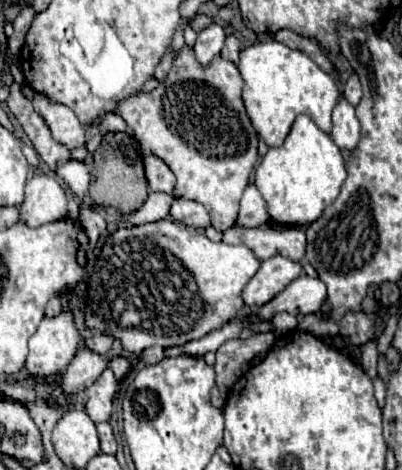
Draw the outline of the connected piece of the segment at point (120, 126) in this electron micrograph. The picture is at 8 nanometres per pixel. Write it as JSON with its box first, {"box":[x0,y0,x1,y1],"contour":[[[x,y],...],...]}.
{"box":[99,112,127,132],"contour":[[[115,112],[105,114],[105,116],[99,120],[99,124],[101,124],[101,128],[105,128],[105,130],[117,130],[117,132],[125,132],[125,130],[127,130],[125,120],[119,118]]]}

